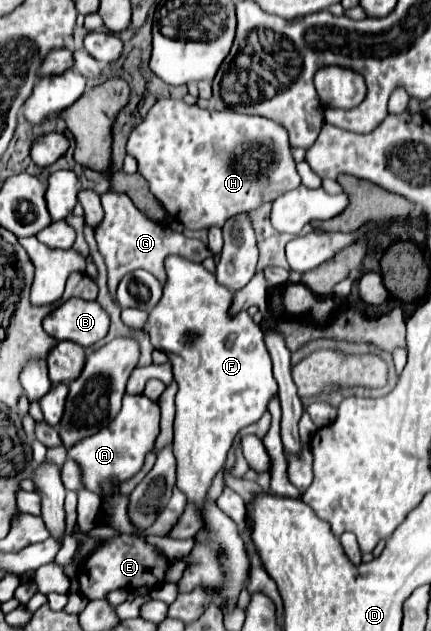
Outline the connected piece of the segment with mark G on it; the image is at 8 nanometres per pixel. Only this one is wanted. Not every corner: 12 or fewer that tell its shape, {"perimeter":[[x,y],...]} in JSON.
{"perimeter":[[108,191],[96,227],[110,293],[136,269],[164,285],[170,255],[202,263],[202,241],[146,219]]}

